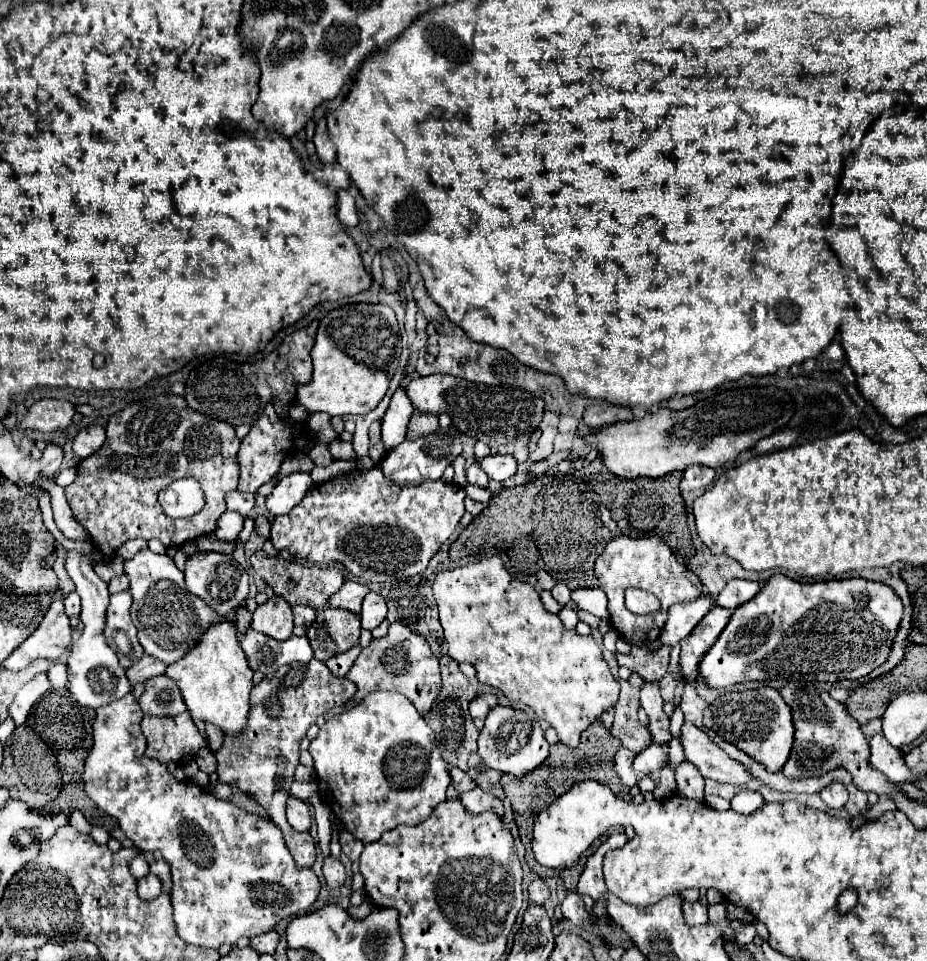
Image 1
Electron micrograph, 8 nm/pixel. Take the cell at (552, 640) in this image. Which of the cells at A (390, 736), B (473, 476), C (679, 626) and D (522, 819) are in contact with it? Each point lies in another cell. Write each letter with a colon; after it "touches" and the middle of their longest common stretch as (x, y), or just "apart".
A: apart
B: apart
C: apart
D: touches (580, 737)

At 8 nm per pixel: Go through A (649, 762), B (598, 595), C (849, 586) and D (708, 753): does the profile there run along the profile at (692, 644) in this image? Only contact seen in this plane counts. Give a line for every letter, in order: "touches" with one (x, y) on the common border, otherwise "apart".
A: apart
B: apart
C: touches (713, 643)
D: apart

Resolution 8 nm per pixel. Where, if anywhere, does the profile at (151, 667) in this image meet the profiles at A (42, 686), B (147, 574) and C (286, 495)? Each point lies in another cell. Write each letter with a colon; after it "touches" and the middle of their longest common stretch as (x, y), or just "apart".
A: apart
B: touches (157, 658)
C: apart

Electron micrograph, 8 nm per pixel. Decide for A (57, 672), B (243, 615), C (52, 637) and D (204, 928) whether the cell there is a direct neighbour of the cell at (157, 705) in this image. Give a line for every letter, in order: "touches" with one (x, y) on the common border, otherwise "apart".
A: apart
B: touches (179, 690)
C: apart
D: touches (141, 708)

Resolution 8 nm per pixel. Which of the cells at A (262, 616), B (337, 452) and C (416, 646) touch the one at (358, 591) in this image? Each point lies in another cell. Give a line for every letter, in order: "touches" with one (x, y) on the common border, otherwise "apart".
A: apart
B: apart
C: apart

